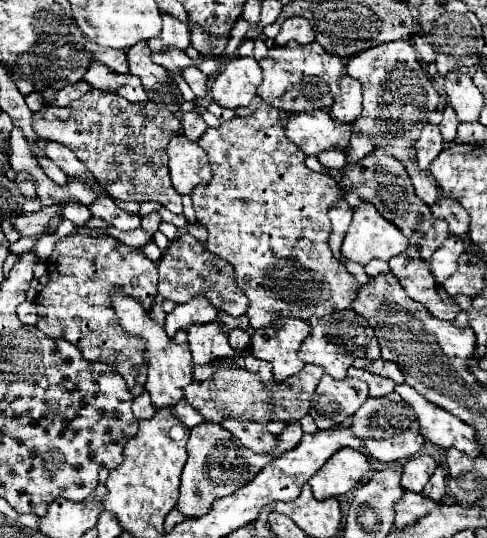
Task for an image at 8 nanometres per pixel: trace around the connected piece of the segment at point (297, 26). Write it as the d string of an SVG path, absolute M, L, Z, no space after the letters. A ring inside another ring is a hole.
M292 16L286 20L286 38L284 36L276 36L276 44L282 46L290 40L296 40L300 44L310 44L314 42L314 32L312 32L312 26L308 24L306 18L300 18L300 16Z

